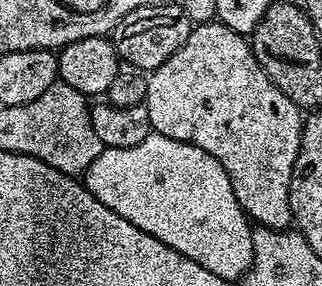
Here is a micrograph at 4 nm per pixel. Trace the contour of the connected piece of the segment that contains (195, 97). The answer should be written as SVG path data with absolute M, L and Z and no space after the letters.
M218 20L195 26L186 43L182 43L182 47L178 47L178 51L162 63L162 67L151 70L147 78L148 90L143 104L150 111L153 130L175 141L202 147L202 151L214 155L214 159L218 159L230 175L238 203L257 226L265 229L289 228L293 224L288 198L290 179L298 159L304 117L301 109L278 91L270 75L262 71L249 38Z

